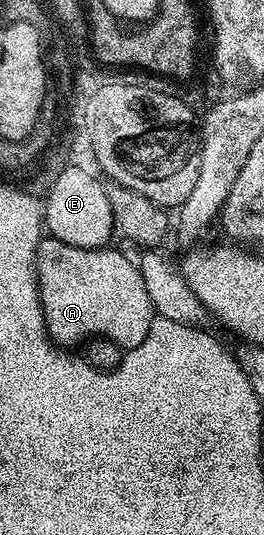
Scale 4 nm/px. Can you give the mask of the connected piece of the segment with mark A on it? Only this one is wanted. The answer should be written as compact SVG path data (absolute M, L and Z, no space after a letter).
M44 238L38 243L34 273L38 279L46 332L55 345L70 350L73 344L101 338L129 350L148 338L150 324L156 315L154 303L148 298L148 286L144 286L137 263L117 252L114 246L77 248Z

